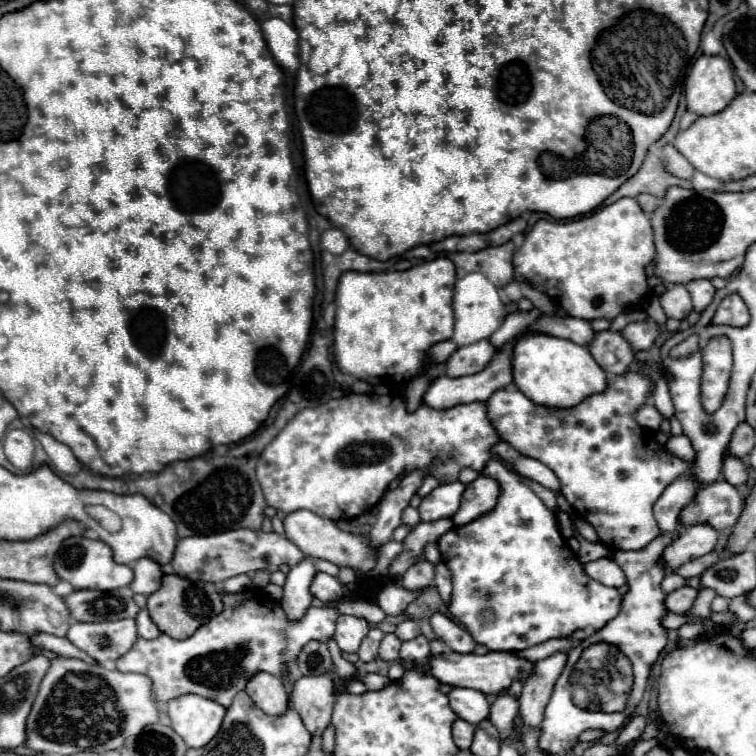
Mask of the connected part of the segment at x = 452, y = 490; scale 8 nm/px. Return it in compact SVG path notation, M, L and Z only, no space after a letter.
M462 482L452 484L440 484L432 494L422 498L422 504L418 508L422 522L434 522L440 518L452 518L456 510L460 510L460 498L464 494Z

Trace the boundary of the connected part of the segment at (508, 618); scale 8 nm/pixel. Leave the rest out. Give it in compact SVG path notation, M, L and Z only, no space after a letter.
M490 460L484 474L500 482L498 506L466 526L452 528L438 540L442 562L452 572L452 598L448 602L450 614L466 626L478 644L494 652L520 652L550 638L566 638L588 626L600 630L616 618L622 606L622 594L584 574L582 564L576 560L576 554L568 548L558 528L554 512L550 512L514 472L504 468L502 462Z

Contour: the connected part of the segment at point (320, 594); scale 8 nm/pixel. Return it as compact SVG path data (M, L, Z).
M318 572L316 578L312 580L310 592L314 598L318 598L322 602L334 602L334 600L340 600L344 596L342 584L334 576L328 576L322 572Z

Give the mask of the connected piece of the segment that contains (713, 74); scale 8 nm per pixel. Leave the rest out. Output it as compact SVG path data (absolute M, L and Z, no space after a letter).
M698 56L684 88L686 108L700 114L720 114L736 96L732 66L720 56Z

